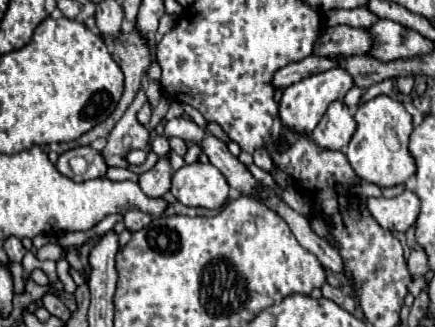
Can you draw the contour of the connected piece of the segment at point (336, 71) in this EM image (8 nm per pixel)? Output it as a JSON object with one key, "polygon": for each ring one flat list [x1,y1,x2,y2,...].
{"polygon":[[334,67,330,71,324,73,316,73,314,77,306,77,294,85,290,85,282,99,280,99,280,117,282,123,288,125,290,129,298,131,298,133,312,133,314,127,318,125,318,121,322,119,322,115,326,113,328,105,332,101,342,101,344,95,354,87,354,79,350,77,350,73,342,67]]}

